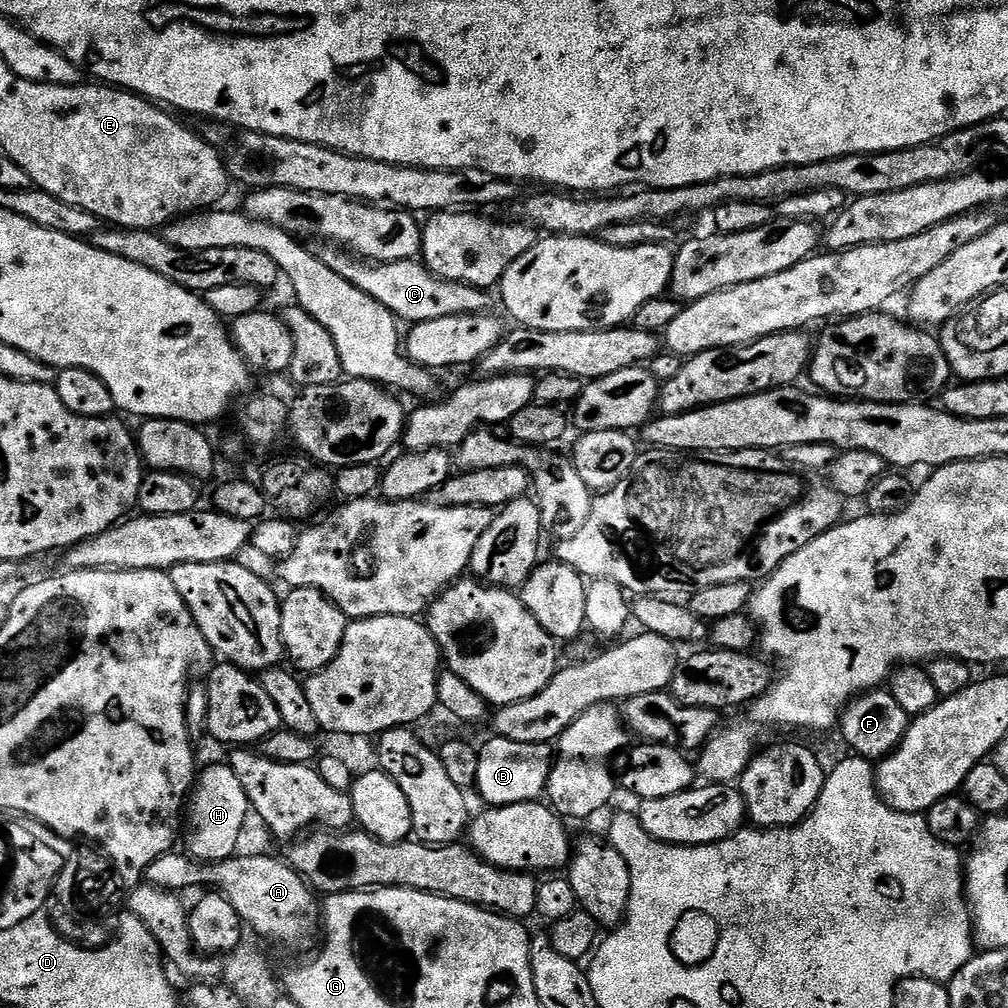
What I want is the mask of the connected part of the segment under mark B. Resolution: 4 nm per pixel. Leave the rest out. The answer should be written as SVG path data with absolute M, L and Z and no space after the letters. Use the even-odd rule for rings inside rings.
M493 735L493 740L488 740L479 745L478 751L478 778L475 791L488 806L503 806L506 804L531 804L539 801L545 795L548 779L552 773L554 752L548 744L527 744L526 742L514 742L504 736Z

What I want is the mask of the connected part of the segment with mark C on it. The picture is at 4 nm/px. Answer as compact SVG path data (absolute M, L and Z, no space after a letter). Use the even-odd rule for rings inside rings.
M340 250L319 253L322 262L334 270L334 274L342 274L346 282L358 286L362 294L370 294L374 302L382 302L386 310L390 310L397 321L408 320L409 325L430 322L434 318L446 318L471 312L488 312L492 300L483 288L475 288L469 284L455 284L432 273L419 259L403 260L393 264L365 262L351 254Z

